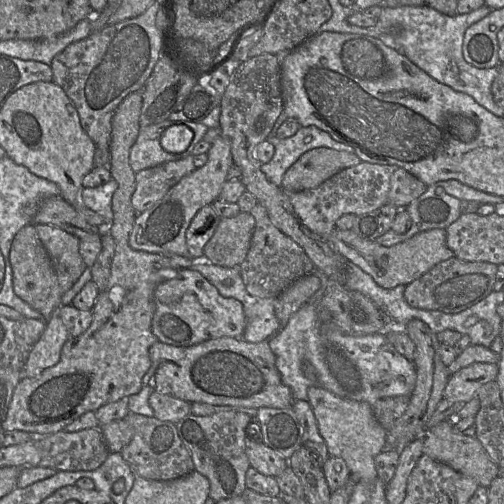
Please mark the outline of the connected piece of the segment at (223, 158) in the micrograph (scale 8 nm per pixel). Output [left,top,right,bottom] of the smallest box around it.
[130,136,233,264]

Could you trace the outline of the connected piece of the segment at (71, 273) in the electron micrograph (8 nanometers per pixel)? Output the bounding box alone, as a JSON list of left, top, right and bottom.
[36,224,88,293]

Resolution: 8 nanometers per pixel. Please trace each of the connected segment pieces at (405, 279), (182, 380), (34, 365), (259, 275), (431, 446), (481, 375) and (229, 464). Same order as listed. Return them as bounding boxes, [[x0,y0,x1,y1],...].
[[326,228,454,289],[143,337,295,409],[21,313,69,379],[239,203,315,298],[423,420,499,488],[443,362,498,402],[175,411,251,502]]

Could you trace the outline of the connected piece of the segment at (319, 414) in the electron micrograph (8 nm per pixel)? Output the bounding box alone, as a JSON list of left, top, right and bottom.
[307,386,387,483]

